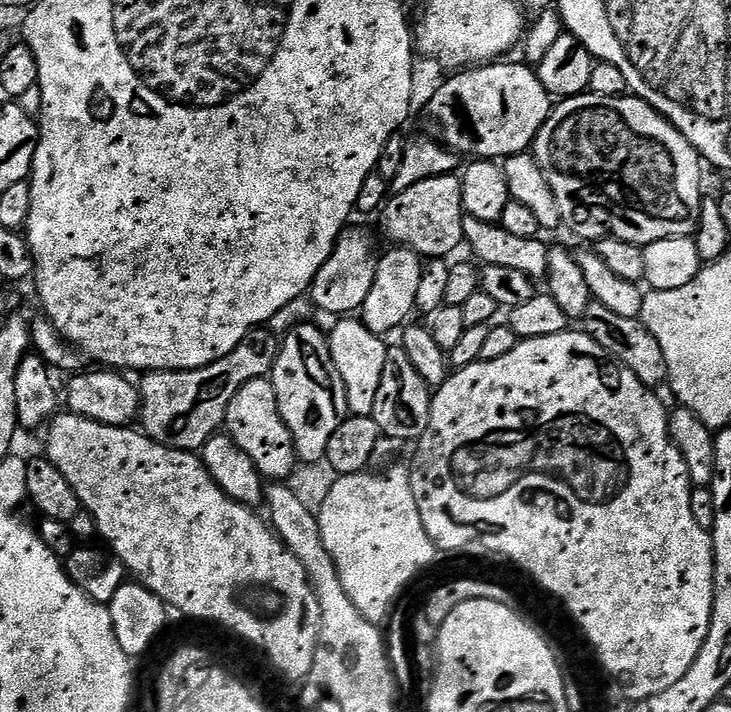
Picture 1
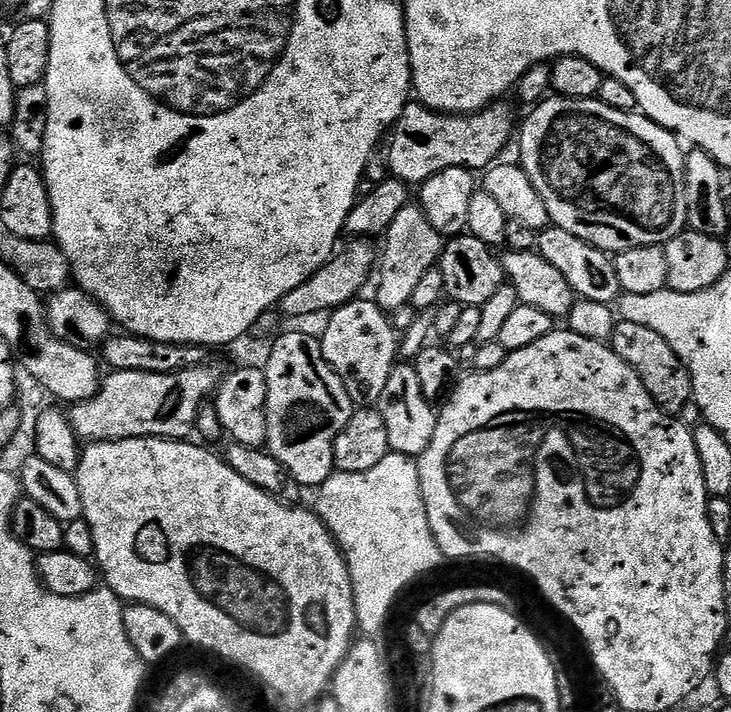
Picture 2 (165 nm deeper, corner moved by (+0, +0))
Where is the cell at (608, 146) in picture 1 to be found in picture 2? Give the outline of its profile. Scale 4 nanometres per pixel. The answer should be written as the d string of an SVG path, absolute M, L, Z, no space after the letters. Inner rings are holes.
M545 98L541 100L539 104L529 111L532 113L525 120L523 117L522 123L518 128L518 140L520 136L520 157L518 157L518 163L530 178L530 182L534 182L534 190L538 190L538 194L548 211L549 221L555 227L562 230L570 230L570 234L590 242L596 248L601 248L603 252L609 254L625 252L631 248L650 246L651 244L663 246L669 240L673 240L679 232L685 231L689 227L690 204L688 208L688 203L690 203L690 197L686 186L686 170L684 169L686 152L685 149L680 149L682 144L675 132L667 132L662 125L655 124L653 120L649 120L647 116L639 111L623 112L622 110L614 110L610 106L603 104L599 98L590 100L552 99Z

